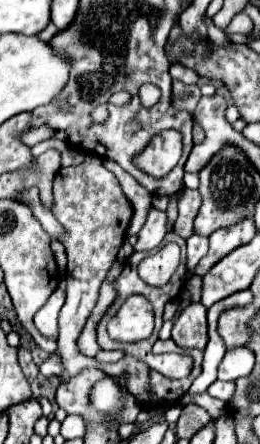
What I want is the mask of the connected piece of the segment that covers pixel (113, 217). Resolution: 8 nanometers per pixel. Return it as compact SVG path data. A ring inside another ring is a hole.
M87 156L83 164L61 168L53 180L53 216L63 226L63 234L59 242L65 246L69 264L67 264L67 300L59 314L59 348L57 354L61 356L65 364L65 374L59 378L61 382L67 382L73 378L79 370L95 366L101 368L105 374L111 374L115 378L127 378L127 390L137 398L139 404L147 402L147 370L149 366L131 358L123 356L115 364L99 364L95 358L87 358L77 348L77 338L83 330L83 324L87 322L87 316L95 308L95 300L99 296L99 286L103 278L107 276L109 268L117 260L117 252L125 240L125 230L133 216L133 206L127 200L127 196L121 190L119 180L113 172L109 172L101 158Z

